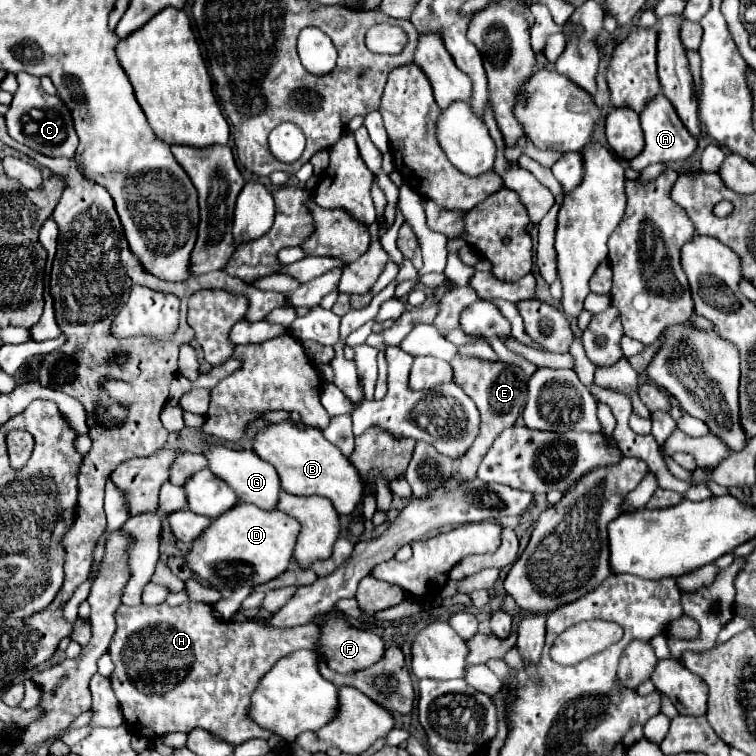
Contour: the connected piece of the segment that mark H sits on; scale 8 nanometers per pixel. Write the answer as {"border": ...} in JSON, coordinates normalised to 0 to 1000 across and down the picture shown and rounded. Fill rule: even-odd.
{"border":[[[258,795],[234,803],[224,803],[221,798],[181,803],[160,800],[155,806],[155,835],[144,856],[144,866],[152,877],[152,888],[147,893],[149,914],[160,930],[171,964],[194,978],[213,975],[226,967],[250,970],[258,962],[266,962],[308,985],[319,985],[335,975],[356,978],[361,970],[340,962],[340,956],[329,951],[332,917],[340,911],[345,893],[351,893],[351,888],[356,888],[366,872],[393,858],[419,858],[419,848],[419,827],[364,832],[348,827],[345,821],[292,821],[284,816],[276,800]]]}

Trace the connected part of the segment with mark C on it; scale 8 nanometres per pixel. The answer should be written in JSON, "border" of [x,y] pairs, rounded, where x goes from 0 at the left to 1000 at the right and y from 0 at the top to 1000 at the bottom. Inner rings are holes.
{"border":[[[22,97],[22,107],[25,107],[25,115],[17,126],[15,144],[7,152],[12,179],[20,187],[25,187],[57,205],[97,208],[104,187],[102,187],[99,168],[97,168],[94,147],[86,142],[86,136],[75,126],[67,128],[54,118],[52,102],[41,99],[41,97]]]}

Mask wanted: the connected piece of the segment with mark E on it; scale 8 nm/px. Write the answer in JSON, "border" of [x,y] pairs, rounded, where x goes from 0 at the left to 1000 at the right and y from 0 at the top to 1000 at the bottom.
{"border":[[[604,467],[597,475],[597,485],[599,485],[602,507],[612,512],[612,517],[628,530],[628,536],[636,546],[636,573],[628,581],[626,591],[607,607],[607,618],[604,618],[604,628],[607,628],[604,636],[620,636],[628,631],[634,612],[644,602],[644,597],[652,589],[652,583],[657,581],[657,575],[663,570],[668,570],[668,565],[681,562],[681,557],[694,536],[697,499],[684,483],[673,483],[668,478],[642,478],[642,475],[610,470],[610,467]]]}

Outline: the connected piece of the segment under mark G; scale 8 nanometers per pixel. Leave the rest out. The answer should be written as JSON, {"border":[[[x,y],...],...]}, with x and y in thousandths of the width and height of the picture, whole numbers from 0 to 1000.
{"border":[[[295,589],[276,591],[271,597],[271,604],[276,607],[276,620],[287,631],[300,636],[303,644],[308,644],[308,649],[316,655],[319,663],[335,665],[335,668],[340,668],[345,673],[353,673],[353,676],[366,673],[366,660],[369,660],[369,652],[372,652],[372,639],[369,639],[369,628],[366,628],[361,615],[348,610],[335,597],[311,597],[311,594],[300,594]]]}

